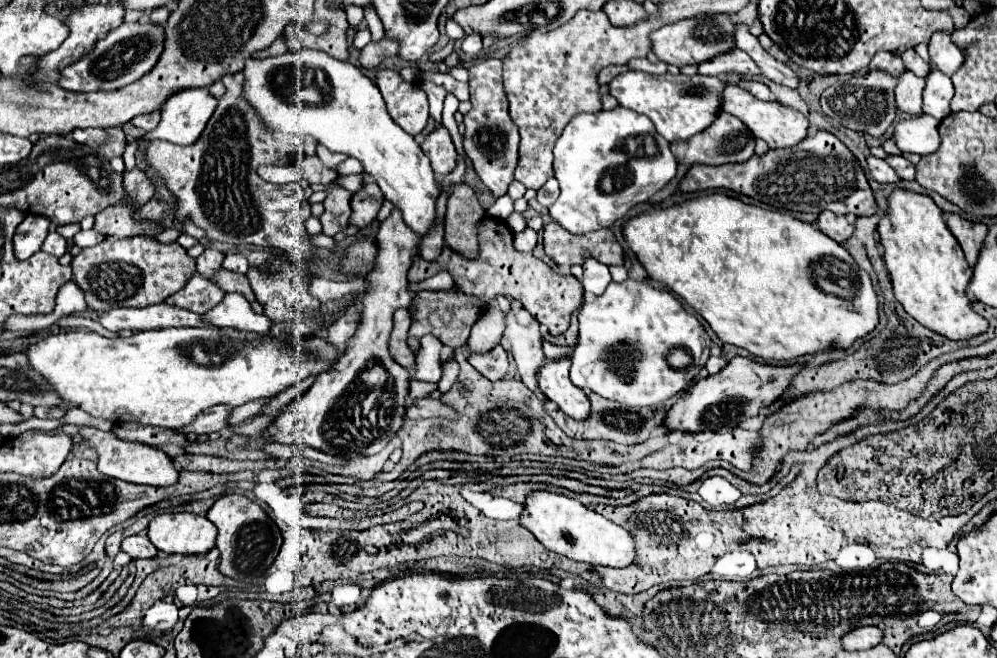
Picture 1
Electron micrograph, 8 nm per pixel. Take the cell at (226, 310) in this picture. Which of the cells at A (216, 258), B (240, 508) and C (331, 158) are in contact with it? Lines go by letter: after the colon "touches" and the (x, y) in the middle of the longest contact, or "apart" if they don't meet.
A: apart
B: apart
C: apart

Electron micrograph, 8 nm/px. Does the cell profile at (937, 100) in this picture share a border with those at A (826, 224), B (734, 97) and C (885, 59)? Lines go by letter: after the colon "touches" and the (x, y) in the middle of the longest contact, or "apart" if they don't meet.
A: apart
B: apart
C: apart

